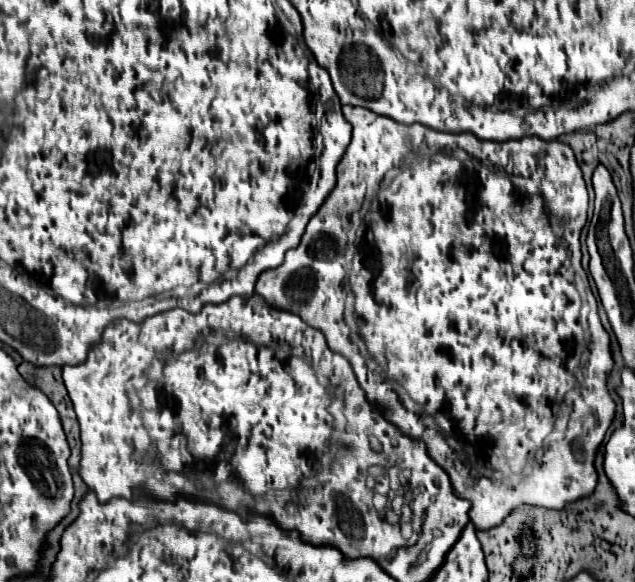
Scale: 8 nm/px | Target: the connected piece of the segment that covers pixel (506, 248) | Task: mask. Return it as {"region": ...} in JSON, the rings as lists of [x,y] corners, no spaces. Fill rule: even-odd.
{"region":[[[346,104],[346,106],[344,106],[344,108],[342,108],[342,112],[344,112],[344,116],[346,116],[346,120],[348,120],[348,122],[350,122],[350,124],[352,124],[352,142],[350,142],[350,146],[348,146],[348,150],[346,150],[346,156],[344,156],[344,158],[342,158],[342,160],[340,160],[340,164],[338,164],[338,182],[336,182],[336,188],[334,188],[334,190],[332,190],[332,192],[330,192],[330,196],[328,196],[328,198],[326,198],[326,202],[324,202],[324,204],[322,204],[322,206],[320,206],[320,210],[318,210],[318,212],[316,212],[316,214],[314,214],[314,216],[312,216],[312,218],[310,218],[310,222],[308,222],[308,226],[306,226],[306,232],[304,232],[304,236],[302,236],[302,242],[300,242],[300,244],[298,244],[298,248],[292,248],[292,250],[288,250],[288,252],[286,252],[286,260],[284,260],[284,264],[282,264],[282,266],[278,266],[278,268],[270,268],[270,270],[264,270],[264,272],[262,272],[262,274],[260,274],[260,276],[258,276],[258,282],[256,282],[256,288],[254,288],[254,294],[258,294],[258,296],[262,296],[262,298],[264,298],[264,300],[266,300],[266,302],[268,302],[268,304],[270,304],[270,306],[272,306],[272,308],[278,308],[278,310],[286,310],[286,312],[294,312],[294,314],[298,314],[298,316],[300,316],[300,318],[302,318],[302,320],[304,320],[304,322],[308,322],[308,324],[310,324],[310,326],[314,326],[314,328],[318,328],[318,330],[322,330],[322,332],[324,332],[324,336],[326,336],[326,340],[328,340],[328,346],[330,346],[330,350],[332,350],[332,352],[338,352],[338,354],[342,354],[342,356],[344,356],[344,358],[348,358],[348,362],[350,362],[350,364],[352,364],[352,368],[354,368],[354,374],[356,374],[356,378],[358,378],[358,380],[360,380],[360,388],[362,388],[362,390],[364,390],[364,394],[366,394],[366,398],[368,398],[368,400],[370,400],[370,404],[374,404],[374,406],[378,406],[378,408],[382,408],[382,410],[384,410],[384,416],[386,416],[386,418],[388,418],[388,420],[390,420],[390,422],[394,422],[394,424],[396,424],[396,426],[398,426],[398,428],[400,428],[400,430],[402,430],[402,432],[403,432],[403,433],[405,433],[405,434],[406,434],[406,435],[408,435],[408,436],[410,436],[410,437],[412,437],[412,438],[414,438],[414,439],[416,439],[416,440],[422,440],[422,442],[424,442],[424,443],[425,443],[425,444],[428,444],[428,440],[432,440],[432,436],[428,436],[428,434],[424,434],[424,432],[426,432],[426,430],[428,430],[428,428],[426,428],[426,426],[422,426],[422,424],[420,424],[420,420],[418,420],[418,418],[420,418],[420,414],[416,414],[416,412],[412,412],[412,410],[408,410],[408,408],[404,408],[404,404],[402,404],[402,398],[400,398],[400,394],[398,394],[398,392],[396,392],[396,388],[402,388],[402,390],[406,390],[406,394],[408,394],[408,396],[410,396],[410,400],[414,400],[414,402],[416,402],[416,404],[418,404],[418,406],[420,406],[420,408],[422,408],[422,412],[424,412],[424,414],[430,414],[430,416],[432,416],[432,420],[434,420],[434,426],[436,426],[436,428],[438,428],[438,434],[442,434],[442,436],[444,436],[444,440],[446,440],[446,442],[448,442],[448,446],[450,446],[450,448],[452,448],[452,450],[454,450],[454,454],[456,454],[456,456],[454,456],[454,464],[456,464],[456,474],[454,474],[454,476],[452,476],[452,480],[450,480],[450,482],[452,482],[452,488],[454,488],[454,494],[456,494],[456,496],[460,496],[460,498],[466,498],[466,500],[470,500],[470,504],[472,504],[472,508],[470,508],[470,520],[472,520],[472,522],[474,522],[474,526],[476,526],[476,528],[478,528],[478,530],[488,530],[488,528],[494,528],[494,526],[498,526],[498,524],[502,524],[502,522],[504,522],[504,518],[506,518],[506,516],[508,516],[508,514],[510,514],[510,512],[512,512],[512,510],[516,510],[516,508],[520,508],[520,506],[524,506],[524,504],[526,504],[526,506],[536,506],[536,508],[550,508],[550,510],[562,510],[562,508],[564,508],[564,506],[566,506],[566,504],[570,504],[570,502],[574,502],[574,500],[578,500],[578,498],[582,498],[582,496],[590,496],[590,492],[594,492],[594,488],[596,488],[596,484],[598,484],[598,476],[596,476],[596,470],[594,470],[594,456],[596,456],[596,450],[598,450],[598,446],[600,446],[600,444],[602,444],[602,440],[604,440],[604,434],[606,434],[606,430],[608,430],[608,428],[610,428],[610,424],[612,424],[612,420],[614,420],[614,416],[610,416],[610,412],[606,412],[606,410],[608,410],[608,408],[614,408],[614,412],[616,412],[616,404],[614,404],[614,400],[612,400],[612,398],[610,398],[610,394],[608,394],[608,390],[606,390],[606,378],[608,378],[608,372],[612,372],[612,370],[614,370],[614,360],[612,360],[612,356],[610,356],[610,354],[612,354],[612,352],[610,352],[610,334],[608,334],[608,332],[606,332],[606,330],[604,330],[604,326],[602,326],[602,322],[600,322],[600,318],[598,318],[598,312],[596,312],[596,300],[594,300],[594,296],[592,296],[592,292],[590,292],[590,290],[588,290],[588,302],[590,302],[590,316],[588,316],[588,322],[590,322],[590,332],[589,332],[589,329],[588,329],[588,338],[587,338],[587,340],[586,340],[586,334],[584,334],[584,330],[582,330],[582,324],[580,324],[580,306],[582,306],[582,300],[580,300],[580,294],[578,294],[578,290],[576,290],[576,286],[574,286],[574,270],[575,270],[575,273],[576,273],[576,274],[578,274],[578,275],[580,275],[580,276],[581,276],[581,277],[587,277],[587,275],[586,275],[586,273],[585,273],[585,271],[584,271],[584,269],[583,269],[583,268],[582,268],[582,265],[581,265],[581,256],[582,256],[582,253],[581,253],[581,250],[580,250],[580,245],[579,245],[579,244],[578,244],[578,243],[577,243],[577,242],[576,242],[576,244],[571,244],[571,242],[569,242],[569,244],[568,244],[568,248],[566,248],[566,244],[562,244],[562,240],[560,240],[560,236],[558,236],[558,234],[556,234],[556,232],[554,232],[554,228],[552,228],[552,216],[556,216],[556,218],[560,218],[560,220],[562,220],[562,224],[564,224],[564,228],[566,228],[566,235],[565,235],[565,236],[566,236],[566,239],[567,239],[567,240],[568,240],[568,241],[570,241],[570,240],[569,240],[569,234],[570,234],[570,236],[574,236],[574,234],[578,234],[578,238],[580,238],[580,230],[582,230],[582,228],[584,228],[584,224],[586,224],[586,208],[588,208],[588,206],[589,206],[589,195],[588,195],[588,191],[587,191],[587,187],[586,187],[586,183],[585,183],[585,181],[584,181],[584,178],[582,178],[582,172],[580,172],[580,168],[578,168],[578,164],[576,164],[576,160],[574,160],[574,152],[572,152],[572,148],[570,148],[570,146],[566,146],[566,144],[562,144],[562,142],[558,142],[558,140],[554,140],[554,142],[544,142],[544,140],[538,140],[538,136],[526,136],[526,138],[522,138],[522,140],[509,140],[509,141],[506,141],[506,142],[495,142],[495,141],[483,141],[483,140],[479,140],[479,139],[478,139],[478,138],[476,138],[476,137],[475,137],[475,136],[474,136],[474,135],[473,135],[473,134],[471,134],[471,133],[468,133],[468,132],[466,132],[466,133],[458,133],[458,134],[455,134],[455,133],[447,133],[447,132],[441,132],[441,131],[437,131],[437,130],[434,130],[434,129],[431,129],[431,128],[429,128],[429,127],[426,127],[426,126],[424,126],[424,125],[422,125],[422,124],[419,124],[419,123],[414,123],[414,124],[412,124],[412,125],[409,125],[409,126],[407,126],[407,125],[403,125],[403,124],[398,124],[398,122],[394,122],[394,120],[390,120],[390,118],[388,118],[388,116],[382,116],[382,114],[376,114],[376,112],[372,112],[372,110],[368,110],[368,108],[362,108],[362,106],[350,106],[350,104]],[[456,148],[460,148],[460,149],[463,149],[463,150],[464,150],[464,151],[465,151],[465,152],[467,152],[467,153],[468,153],[468,154],[470,154],[470,155],[471,155],[471,156],[473,156],[473,157],[476,157],[476,158],[472,158],[472,160],[468,160],[468,162],[462,162],[462,160],[458,160],[458,158],[454,158],[454,156],[452,156],[452,154],[448,154],[448,153],[451,153],[451,152],[452,152],[452,151],[453,151],[453,150],[455,150],[455,149],[456,149]],[[388,170],[390,170],[390,186],[388,186],[388,188],[384,188],[384,190],[380,190],[380,192],[378,192],[378,194],[376,194],[376,188],[378,188],[378,182],[380,182],[380,180],[382,180],[382,178],[384,178],[384,174],[386,174],[386,172],[388,172]],[[517,177],[518,177],[518,178],[528,178],[528,180],[534,180],[534,184],[536,184],[536,186],[538,186],[538,188],[540,188],[540,192],[538,192],[538,194],[528,194],[528,192],[522,192],[522,190],[520,190],[520,188],[516,188],[516,186],[514,186],[514,185],[515,185],[515,181],[514,181],[514,180],[515,180],[515,178],[517,178]],[[364,200],[372,200],[372,202],[370,202],[370,208],[368,208],[368,212],[366,212],[366,214],[364,214],[364,218],[362,218],[362,226],[360,226],[360,230],[358,230],[358,238],[360,238],[360,248],[356,248],[356,254],[354,254],[354,258],[352,258],[352,272],[350,272],[350,276],[348,276],[348,286],[350,286],[350,290],[352,290],[352,292],[368,292],[368,298],[370,298],[370,300],[366,300],[366,298],[360,298],[360,296],[358,296],[358,298],[356,298],[356,300],[354,300],[354,308],[356,308],[356,314],[358,314],[358,330],[360,330],[360,338],[362,338],[362,342],[364,342],[364,346],[366,346],[366,352],[368,352],[368,356],[370,356],[370,358],[372,358],[372,360],[374,360],[374,364],[376,364],[376,366],[378,366],[378,368],[376,368],[376,370],[378,370],[378,376],[370,376],[370,372],[366,372],[366,356],[362,356],[362,352],[358,352],[358,344],[354,344],[354,342],[352,342],[352,340],[350,340],[350,330],[348,330],[348,326],[346,326],[346,322],[344,322],[344,300],[346,300],[346,296],[344,296],[344,292],[342,292],[342,280],[344,280],[344,276],[346,276],[346,270],[344,270],[344,258],[342,258],[342,256],[344,256],[344,250],[346,250],[346,244],[348,244],[348,242],[346,242],[346,228],[348,228],[348,216],[350,216],[350,212],[354,212],[354,210],[360,210],[360,206],[362,206],[362,204],[364,204]],[[578,368],[580,368],[580,369],[581,369],[581,371],[582,371],[582,372],[584,372],[584,379],[582,379],[582,380],[581,380],[581,381],[579,381],[579,378],[577,378],[577,375],[579,375],[579,371],[577,371],[577,370],[578,370]],[[568,392],[570,392],[570,396],[568,396],[568,398],[566,398],[566,404],[564,404],[564,406],[566,406],[566,410],[568,410],[568,416],[570,416],[570,418],[568,418],[568,430],[566,430],[566,432],[570,432],[570,420],[574,420],[574,416],[582,416],[582,420],[586,420],[586,436],[560,436],[560,438],[558,438],[558,440],[554,440],[554,444],[550,444],[550,440],[546,440],[546,438],[548,438],[548,436],[550,436],[550,434],[552,434],[552,432],[554,432],[554,430],[556,430],[556,420],[558,420],[558,414],[560,414],[560,406],[562,406],[562,402],[564,402],[564,396],[566,396],[566,394],[568,394]],[[594,412],[600,412],[600,414],[598,414],[598,422],[596,422],[596,424],[594,424],[594,422],[588,422],[588,420],[590,420],[590,416],[594,416]],[[544,440],[546,440],[546,446],[564,446],[564,450],[568,450],[568,446],[570,446],[570,456],[534,456],[534,452],[542,452],[542,448],[544,448]],[[518,472],[534,472],[534,480],[530,480],[530,476],[518,476]]]}

